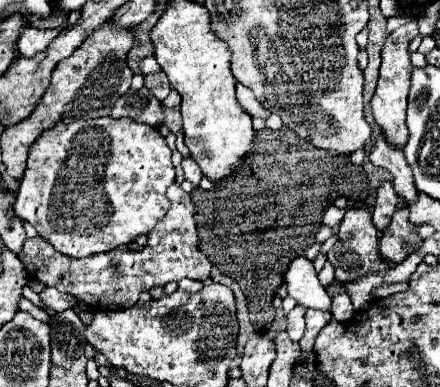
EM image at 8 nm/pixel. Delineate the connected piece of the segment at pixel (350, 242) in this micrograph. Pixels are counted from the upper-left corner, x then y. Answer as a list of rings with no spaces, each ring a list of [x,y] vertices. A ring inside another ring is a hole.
[[[352,207],[344,213],[344,219],[340,221],[340,227],[338,227],[338,241],[330,249],[328,261],[336,269],[336,279],[338,281],[352,281],[352,279],[364,277],[368,273],[386,271],[390,267],[390,263],[384,261],[384,257],[380,257],[378,231],[372,225],[372,215],[366,209],[354,209]]]

